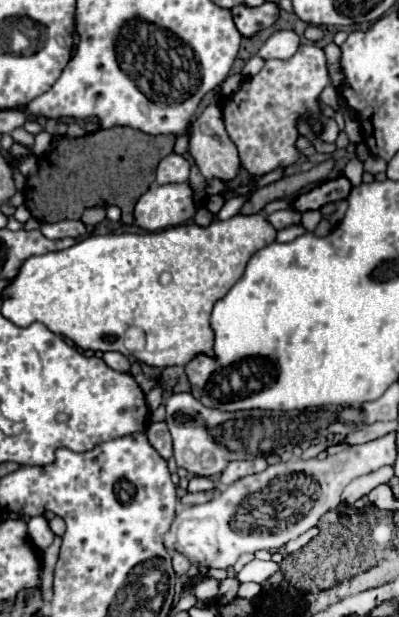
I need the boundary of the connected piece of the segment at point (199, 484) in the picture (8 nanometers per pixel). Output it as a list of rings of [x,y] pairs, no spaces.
[[[194,477],[194,479],[190,479],[190,485],[188,485],[188,491],[190,491],[190,493],[198,493],[198,491],[210,491],[210,489],[214,489],[214,493],[216,493],[216,495],[220,493],[218,485],[216,485],[214,481],[206,479],[206,477]]]

